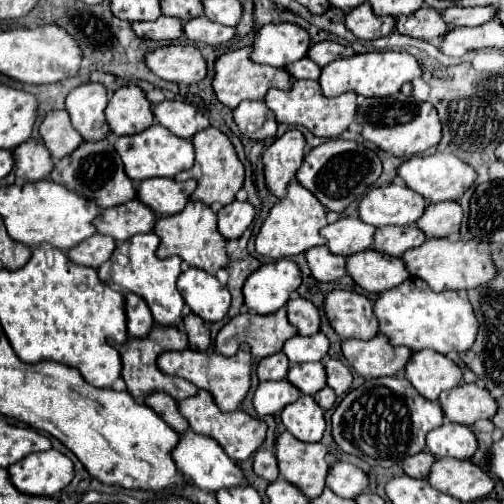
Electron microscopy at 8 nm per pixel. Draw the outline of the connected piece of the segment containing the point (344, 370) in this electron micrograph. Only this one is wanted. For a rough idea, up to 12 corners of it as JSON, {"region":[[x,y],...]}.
{"region":[[323,358],[327,386],[345,396],[353,382],[351,370],[335,358]]}

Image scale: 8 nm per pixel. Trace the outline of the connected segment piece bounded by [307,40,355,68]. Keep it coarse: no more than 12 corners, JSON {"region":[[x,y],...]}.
{"region":[[335,40],[311,46],[307,56],[321,68],[353,56],[353,48]]}

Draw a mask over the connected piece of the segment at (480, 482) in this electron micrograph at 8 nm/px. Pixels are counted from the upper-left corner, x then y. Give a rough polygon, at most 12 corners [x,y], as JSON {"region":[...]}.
{"region":[[435,460],[427,480],[461,502],[485,498],[495,480],[475,462]]}

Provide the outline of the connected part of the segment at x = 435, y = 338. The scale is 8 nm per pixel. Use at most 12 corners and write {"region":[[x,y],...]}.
{"region":[[421,278],[375,306],[393,346],[447,354],[473,346],[479,322],[459,292]]}

